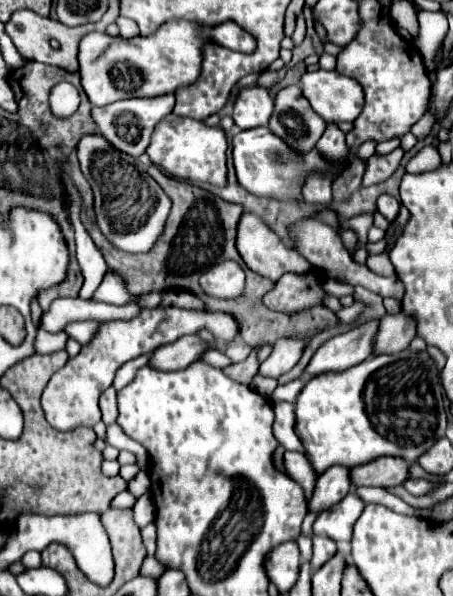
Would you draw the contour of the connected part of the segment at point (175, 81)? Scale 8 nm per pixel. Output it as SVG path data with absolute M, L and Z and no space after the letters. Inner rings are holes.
M169 20L159 26L155 34L137 36L133 44L117 42L113 36L103 32L89 32L81 38L77 54L81 86L93 106L105 106L133 96L175 94L177 88L189 86L199 78L205 40L239 52L255 50L255 38L235 22L199 26L199 22L193 20Z

